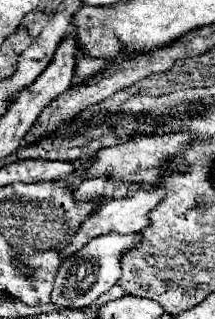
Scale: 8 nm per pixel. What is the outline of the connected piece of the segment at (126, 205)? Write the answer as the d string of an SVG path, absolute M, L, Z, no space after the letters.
M139 188L135 194L119 198L119 200L109 200L109 204L105 204L105 208L101 208L101 212L95 212L89 220L85 220L85 224L81 224L81 228L77 230L77 236L73 238L73 244L69 244L69 248L65 248L65 252L61 254L61 258L71 256L71 252L81 250L89 240L101 236L101 234L109 234L109 232L119 232L119 234L133 234L133 232L141 232L149 226L149 212L165 198L165 192L161 188Z

